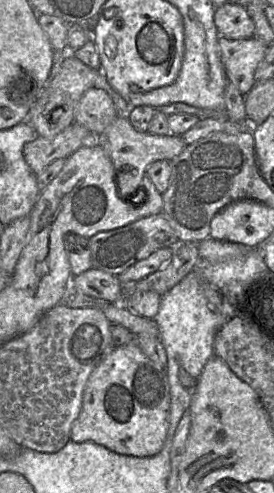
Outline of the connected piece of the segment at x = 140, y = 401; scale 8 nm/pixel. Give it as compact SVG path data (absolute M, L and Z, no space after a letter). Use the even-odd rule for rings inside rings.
M136 342L114 347L87 380L81 411L72 425L70 440L76 443L94 442L121 455L153 457L165 444L169 414L170 386L166 368L151 361Z

